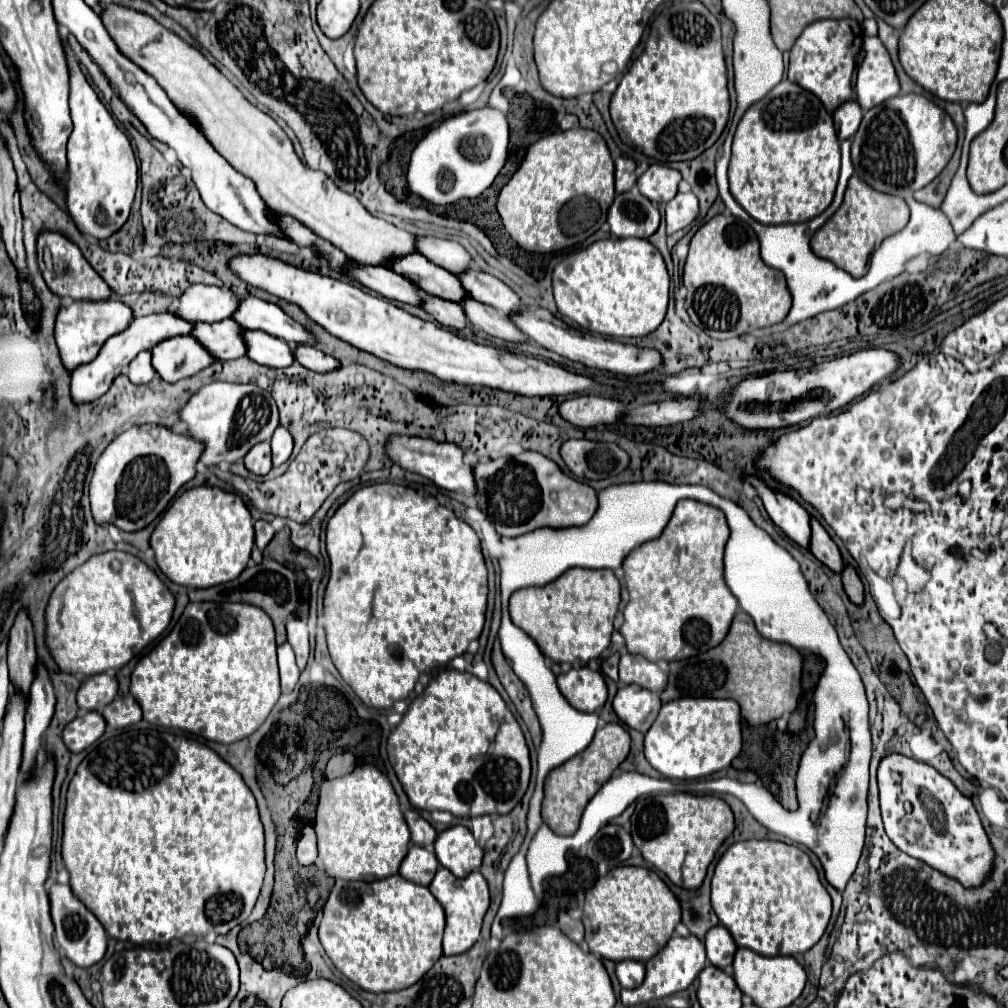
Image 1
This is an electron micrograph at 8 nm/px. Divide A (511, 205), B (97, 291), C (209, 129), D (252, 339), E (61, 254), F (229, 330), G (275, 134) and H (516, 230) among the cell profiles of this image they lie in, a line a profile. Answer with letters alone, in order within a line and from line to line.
A H
B E
C G
D
F

